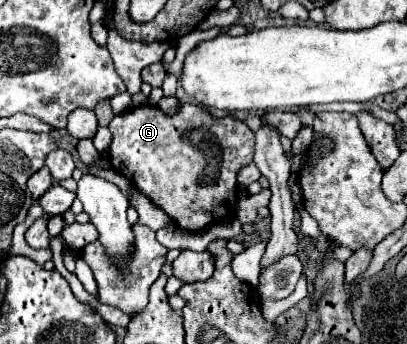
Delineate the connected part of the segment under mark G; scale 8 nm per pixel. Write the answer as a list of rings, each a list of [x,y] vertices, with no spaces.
[[[182,103],[174,115],[162,113],[158,107],[142,105],[132,107],[122,115],[116,115],[110,123],[112,145],[110,145],[110,165],[130,179],[154,205],[166,211],[180,229],[200,231],[218,217],[234,211],[238,203],[236,175],[238,171],[252,163],[254,155],[254,133],[248,125],[236,117],[212,117],[204,107]]]

